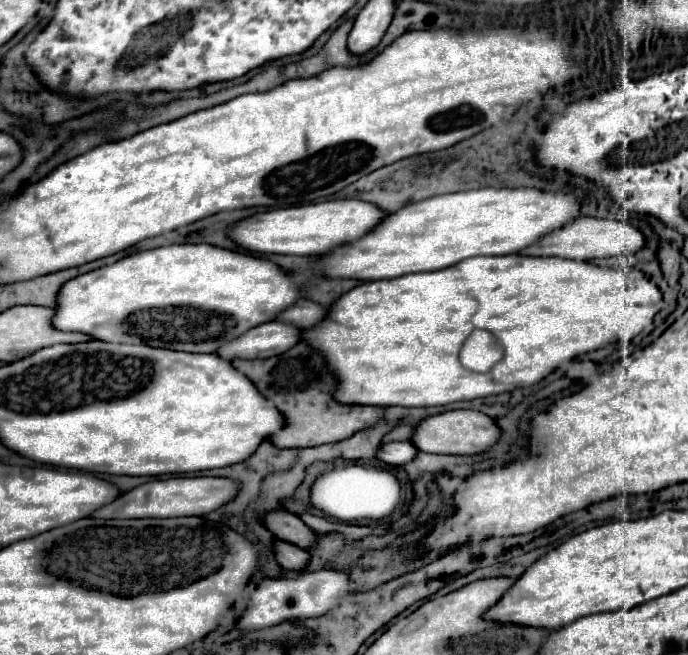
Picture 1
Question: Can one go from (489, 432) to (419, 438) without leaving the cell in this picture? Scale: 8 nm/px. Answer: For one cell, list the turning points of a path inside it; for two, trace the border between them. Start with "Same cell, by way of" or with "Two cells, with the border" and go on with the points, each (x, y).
Same cell, by way of (454, 437)

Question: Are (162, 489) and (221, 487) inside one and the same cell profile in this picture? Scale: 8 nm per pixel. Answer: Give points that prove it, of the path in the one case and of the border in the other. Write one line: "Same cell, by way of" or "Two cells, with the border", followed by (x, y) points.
Same cell, by way of (193, 487)

